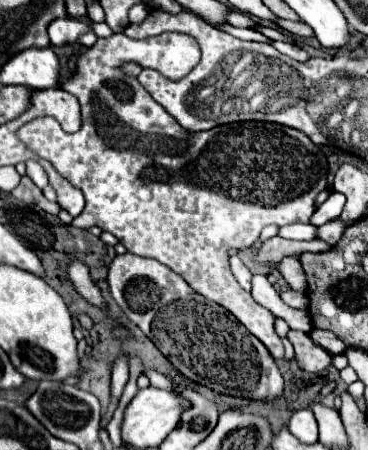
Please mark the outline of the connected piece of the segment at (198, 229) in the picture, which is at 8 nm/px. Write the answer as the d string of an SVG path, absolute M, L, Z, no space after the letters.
M166 32L166 34L160 34L160 36L152 36L152 38L144 38L144 40L132 40L128 38L126 34L112 34L110 38L98 38L98 42L88 48L88 52L84 52L78 60L78 70L72 74L72 78L66 78L62 82L62 88L70 94L76 94L80 106L82 106L82 128L74 134L68 134L60 128L58 120L52 118L52 116L42 116L42 118L36 118L36 120L30 120L26 122L20 130L18 130L18 138L32 150L36 152L40 158L44 160L50 160L54 164L54 168L66 176L76 188L82 190L84 198L86 198L86 206L82 210L80 216L76 216L72 220L74 226L78 228L90 228L90 226L98 226L102 230L108 230L110 234L114 234L118 238L120 244L126 246L128 252L136 254L136 256L148 256L148 258L156 258L158 262L166 264L168 268L172 268L176 274L180 274L194 290L198 290L204 298L224 306L228 312L232 312L268 350L274 358L282 358L284 356L284 346L282 346L282 338L276 334L274 330L274 322L272 322L272 312L266 310L264 306L260 306L258 302L254 302L252 294L246 292L234 278L232 270L229 266L229 250L234 248L240 248L240 246L252 246L256 242L256 236L260 234L260 230L264 226L286 226L286 224L292 224L292 222L304 222L308 224L314 210L316 210L316 196L326 188L326 176L328 176L328 160L326 160L326 154L308 138L304 136L300 130L294 130L294 128L288 128L288 126L280 126L280 124L272 124L272 122L236 122L236 124L226 124L226 126L216 126L216 128L210 128L210 130L204 130L204 132L188 132L184 130L140 84L136 78L130 78L126 74L120 72L120 64L122 62L136 62L144 68L154 68L154 70L160 70L162 68L162 56L164 56L164 70L184 70L184 74L190 72L190 68L194 64L198 64L200 60L200 48L198 48L198 42L188 36L188 34L182 34L182 32Z

